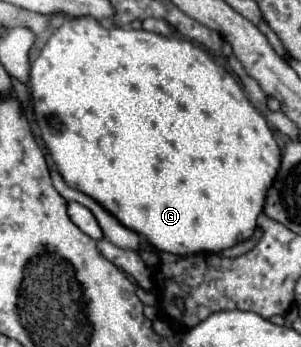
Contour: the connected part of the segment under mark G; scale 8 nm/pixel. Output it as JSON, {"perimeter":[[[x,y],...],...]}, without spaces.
{"perimeter":[[[92,16],[68,18],[68,20],[64,20],[58,28],[52,30],[52,34],[50,34],[48,42],[44,44],[40,56],[34,60],[32,70],[30,70],[30,88],[32,88],[32,100],[34,100],[34,116],[36,116],[36,124],[38,124],[40,132],[44,134],[44,144],[46,144],[46,148],[50,150],[50,156],[52,156],[52,160],[54,160],[54,164],[56,164],[60,176],[64,178],[64,182],[66,182],[68,186],[72,186],[72,188],[76,188],[76,190],[80,190],[80,192],[92,196],[92,198],[94,198],[98,204],[102,204],[102,206],[104,206],[112,216],[116,216],[116,218],[118,218],[126,228],[130,228],[130,230],[142,234],[142,236],[144,236],[144,238],[146,238],[154,248],[158,248],[158,250],[162,250],[162,252],[170,252],[170,254],[182,254],[182,256],[184,256],[184,254],[198,254],[198,252],[222,252],[222,250],[226,250],[226,248],[230,248],[230,246],[234,246],[234,244],[238,244],[238,242],[248,240],[248,238],[252,236],[252,232],[256,230],[256,218],[258,218],[258,214],[264,210],[266,192],[268,192],[268,186],[272,186],[272,178],[276,176],[276,170],[280,168],[280,154],[282,154],[282,150],[280,150],[280,146],[278,146],[276,140],[274,140],[272,130],[266,126],[266,120],[264,120],[264,118],[256,112],[256,108],[248,102],[248,98],[244,96],[242,86],[234,80],[234,76],[228,74],[222,66],[218,68],[216,62],[214,62],[214,60],[212,60],[212,58],[210,58],[202,48],[194,46],[190,40],[178,40],[178,38],[162,36],[162,34],[148,32],[148,30],[143,29],[123,28],[120,26],[102,26],[102,24],[100,24],[96,18],[92,18]]]}

